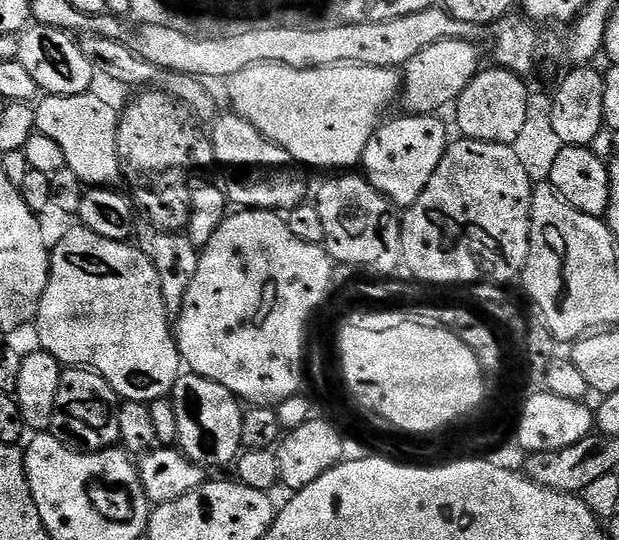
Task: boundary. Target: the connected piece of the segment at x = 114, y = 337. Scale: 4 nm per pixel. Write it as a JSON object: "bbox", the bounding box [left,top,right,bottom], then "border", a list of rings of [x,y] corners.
{"bbox":[35,224,183,404],"border":[[[80,224],[74,226],[74,230],[67,231],[58,240],[57,246],[55,242],[51,250],[47,288],[43,292],[43,300],[39,304],[39,312],[35,319],[37,338],[41,341],[38,342],[40,349],[46,350],[51,356],[55,356],[55,360],[61,363],[62,367],[84,368],[86,370],[93,370],[99,376],[103,376],[103,380],[107,380],[107,384],[111,384],[111,388],[117,393],[118,399],[148,404],[160,398],[169,398],[178,378],[183,373],[183,363],[181,354],[177,350],[177,340],[174,331],[171,329],[171,316],[165,311],[165,305],[163,304],[163,292],[159,288],[159,276],[155,272],[151,260],[147,260],[145,253],[136,245],[129,242],[107,240],[103,236],[95,236],[95,232],[91,232],[86,226]]]}

